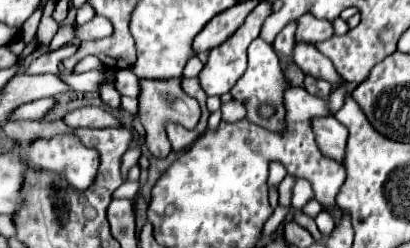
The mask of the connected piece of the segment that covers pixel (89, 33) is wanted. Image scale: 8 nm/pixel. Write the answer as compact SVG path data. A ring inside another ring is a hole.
M93 17L89 23L77 27L77 39L79 41L95 41L109 37L113 33L113 25L105 17Z

